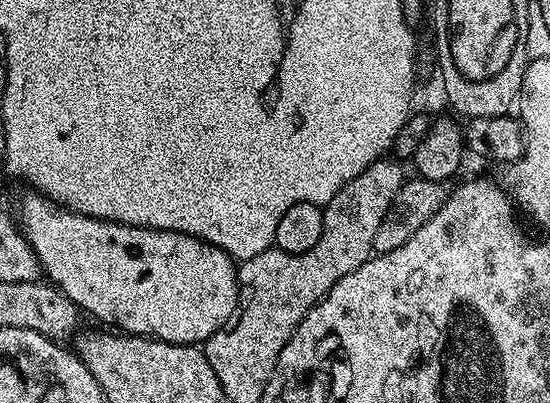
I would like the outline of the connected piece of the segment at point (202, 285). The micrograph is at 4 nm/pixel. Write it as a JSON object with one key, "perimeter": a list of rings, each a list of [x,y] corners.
{"perimeter":[[[29,194],[23,197],[22,208],[16,211],[16,219],[22,228],[22,234],[32,245],[45,278],[62,294],[68,296],[78,306],[79,312],[86,314],[87,311],[88,314],[95,315],[102,322],[99,324],[109,325],[127,335],[145,335],[152,339],[162,339],[165,343],[181,343],[183,345],[205,344],[206,339],[212,337],[212,333],[216,333],[216,329],[223,327],[228,321],[228,317],[232,317],[238,304],[238,273],[235,260],[231,259],[228,252],[221,251],[216,245],[206,243],[203,239],[197,239],[191,235],[176,233],[175,231],[157,231],[147,227],[133,227],[123,223],[113,223],[107,219],[88,217],[59,207],[57,203],[45,195]]]}

